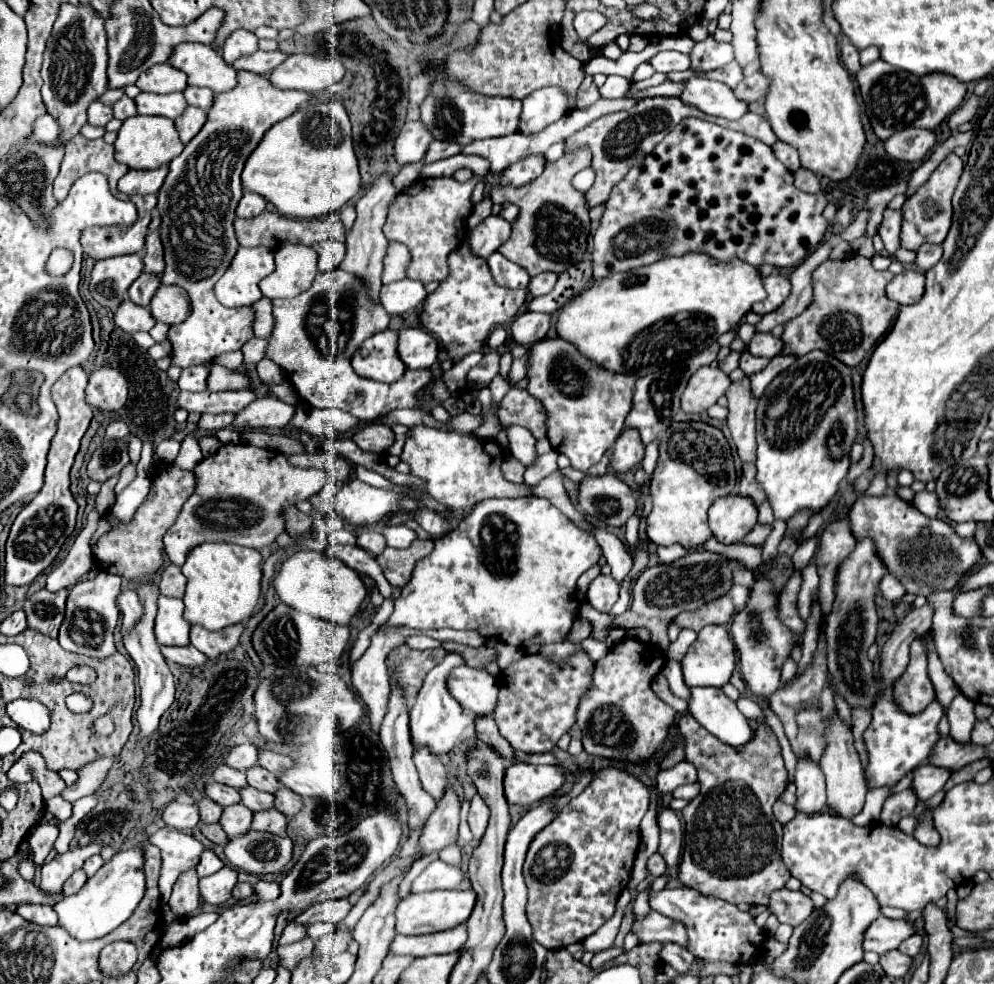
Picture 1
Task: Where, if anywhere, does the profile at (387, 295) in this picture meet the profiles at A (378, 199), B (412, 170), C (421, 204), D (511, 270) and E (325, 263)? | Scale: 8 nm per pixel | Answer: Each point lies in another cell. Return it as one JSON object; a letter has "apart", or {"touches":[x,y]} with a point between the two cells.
{"A":{"touches":[379,293]},"B":"apart","C":{"touches":[416,279]},"D":"apart","E":"apart"}

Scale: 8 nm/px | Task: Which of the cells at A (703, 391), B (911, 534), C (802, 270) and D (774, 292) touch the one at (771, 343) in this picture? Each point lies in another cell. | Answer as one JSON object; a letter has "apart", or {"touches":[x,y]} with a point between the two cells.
{"A":"apart","B":"apart","C":{"touches":[763,331]},"D":"apart"}

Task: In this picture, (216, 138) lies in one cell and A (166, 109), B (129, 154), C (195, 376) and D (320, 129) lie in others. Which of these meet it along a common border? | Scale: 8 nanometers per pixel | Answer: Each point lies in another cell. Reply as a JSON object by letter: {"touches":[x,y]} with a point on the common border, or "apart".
{"A":"apart","B":{"touches":[177,155]},"C":{"touches":[195,365]},"D":{"touches":[262,138]}}

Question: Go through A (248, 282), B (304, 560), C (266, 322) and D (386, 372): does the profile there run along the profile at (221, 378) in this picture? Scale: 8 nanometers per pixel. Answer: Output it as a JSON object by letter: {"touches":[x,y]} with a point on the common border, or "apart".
{"A":"apart","B":"apart","C":"apart","D":"apart"}

